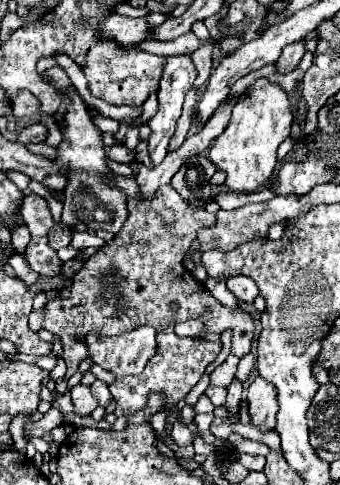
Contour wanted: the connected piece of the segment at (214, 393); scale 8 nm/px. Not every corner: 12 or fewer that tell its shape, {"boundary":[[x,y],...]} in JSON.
{"boundary":[[209,386],[205,395],[214,407],[226,403],[227,389]]}

